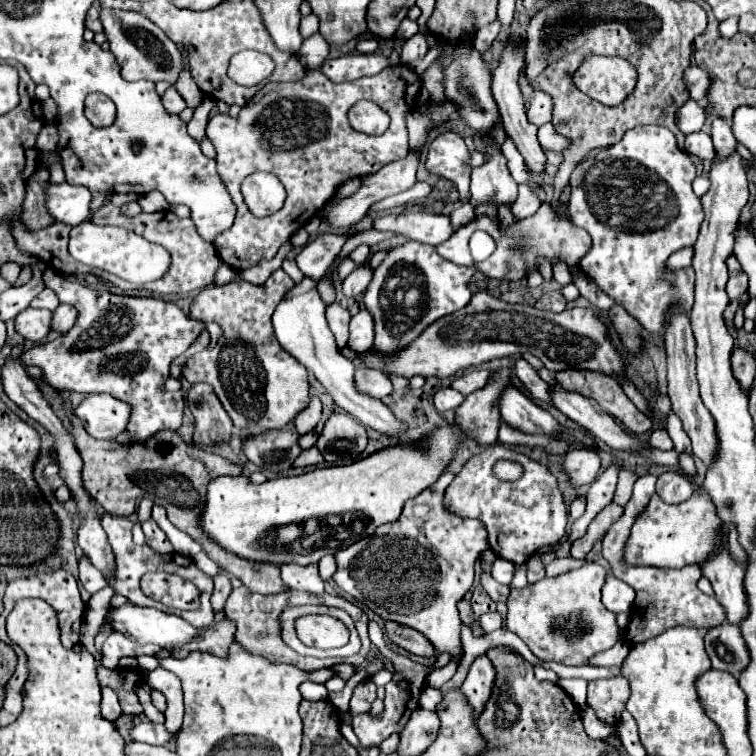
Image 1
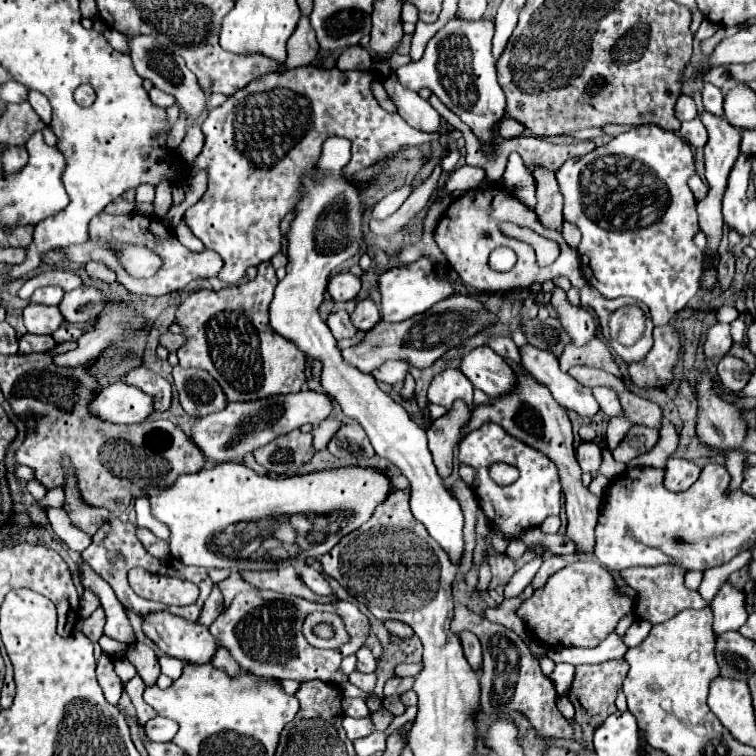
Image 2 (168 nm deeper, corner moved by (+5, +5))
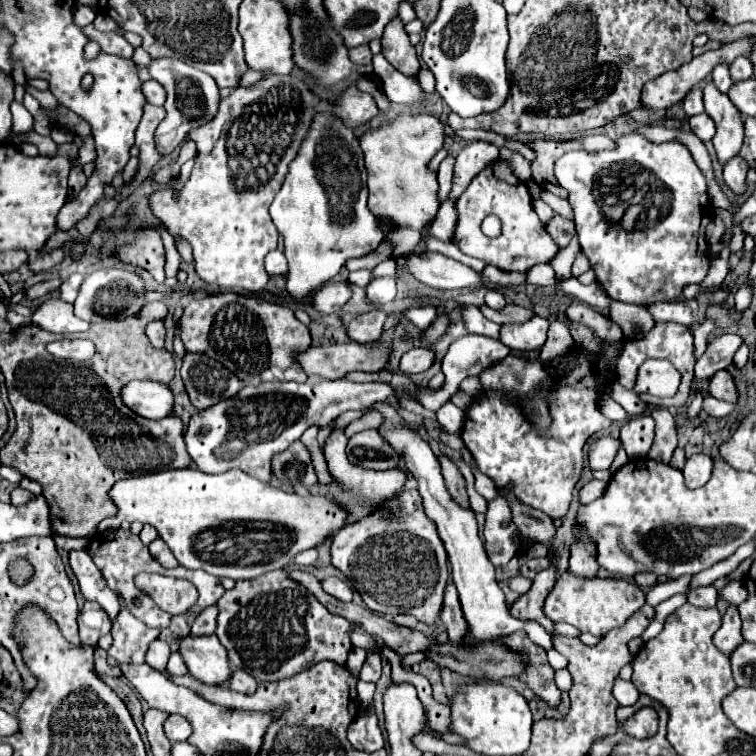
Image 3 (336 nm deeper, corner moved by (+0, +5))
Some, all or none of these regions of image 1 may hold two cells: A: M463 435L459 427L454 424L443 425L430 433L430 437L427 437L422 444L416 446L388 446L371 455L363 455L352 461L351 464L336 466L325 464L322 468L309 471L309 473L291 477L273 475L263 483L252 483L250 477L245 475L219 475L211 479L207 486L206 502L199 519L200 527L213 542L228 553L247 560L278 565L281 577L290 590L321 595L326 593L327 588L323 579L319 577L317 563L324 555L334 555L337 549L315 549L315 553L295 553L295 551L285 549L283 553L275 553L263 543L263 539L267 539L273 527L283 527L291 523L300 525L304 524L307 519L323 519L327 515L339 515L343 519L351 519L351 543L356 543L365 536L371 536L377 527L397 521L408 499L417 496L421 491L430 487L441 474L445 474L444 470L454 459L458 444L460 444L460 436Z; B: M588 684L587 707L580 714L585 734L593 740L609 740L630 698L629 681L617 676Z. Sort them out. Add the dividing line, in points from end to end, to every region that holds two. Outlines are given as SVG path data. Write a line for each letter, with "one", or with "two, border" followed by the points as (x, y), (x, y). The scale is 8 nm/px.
A: two, border (316, 564), (314, 562), (302, 565), (287, 562), (279, 566)
B: two, border (587, 706), (598, 718), (607, 722), (613, 728)

